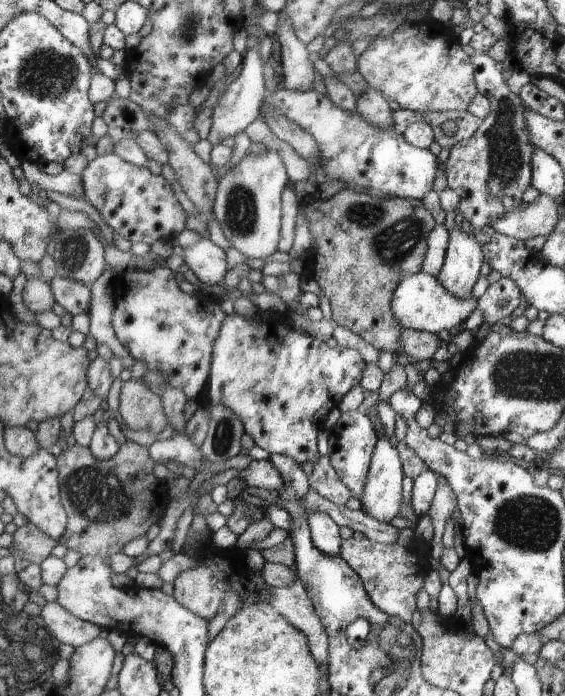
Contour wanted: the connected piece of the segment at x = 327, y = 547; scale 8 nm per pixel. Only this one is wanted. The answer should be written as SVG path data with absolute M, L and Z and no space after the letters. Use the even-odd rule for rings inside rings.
M310 510L307 512L307 523L314 546L326 554L338 555L343 539L340 537L340 527L334 519L326 512Z

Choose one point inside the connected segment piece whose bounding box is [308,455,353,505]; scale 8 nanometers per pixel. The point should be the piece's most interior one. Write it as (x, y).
(324, 480)

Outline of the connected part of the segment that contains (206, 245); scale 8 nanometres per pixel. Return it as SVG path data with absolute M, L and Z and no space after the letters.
M209 238L184 248L184 262L204 284L223 282L228 272L226 252Z

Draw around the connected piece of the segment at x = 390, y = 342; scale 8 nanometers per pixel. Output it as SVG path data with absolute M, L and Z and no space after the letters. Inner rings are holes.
M343 188L328 200L313 198L312 202L308 202L306 220L314 238L310 252L302 256L306 260L306 275L302 278L313 278L318 282L330 301L332 319L336 324L361 336L376 350L386 350L398 355L402 352L400 334L403 327L391 309L393 292L405 276L421 270L428 235L436 225L432 213L428 212L421 200L376 197Z

